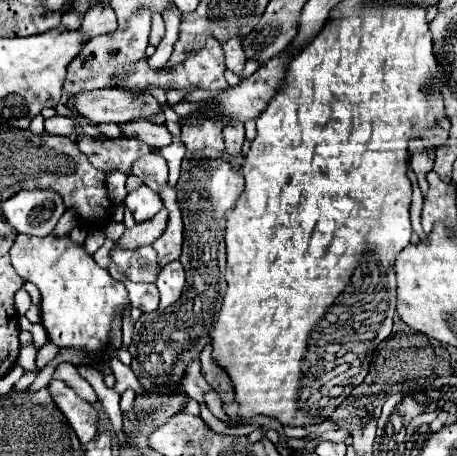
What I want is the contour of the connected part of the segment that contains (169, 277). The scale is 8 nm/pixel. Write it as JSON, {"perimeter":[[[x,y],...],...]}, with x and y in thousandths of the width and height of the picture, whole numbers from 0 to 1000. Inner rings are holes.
{"perimeter":[[[374,572],[361,581],[344,607],[344,634],[352,643],[352,664],[348,678],[374,673],[400,643],[405,629],[405,594],[392,572]]]}

